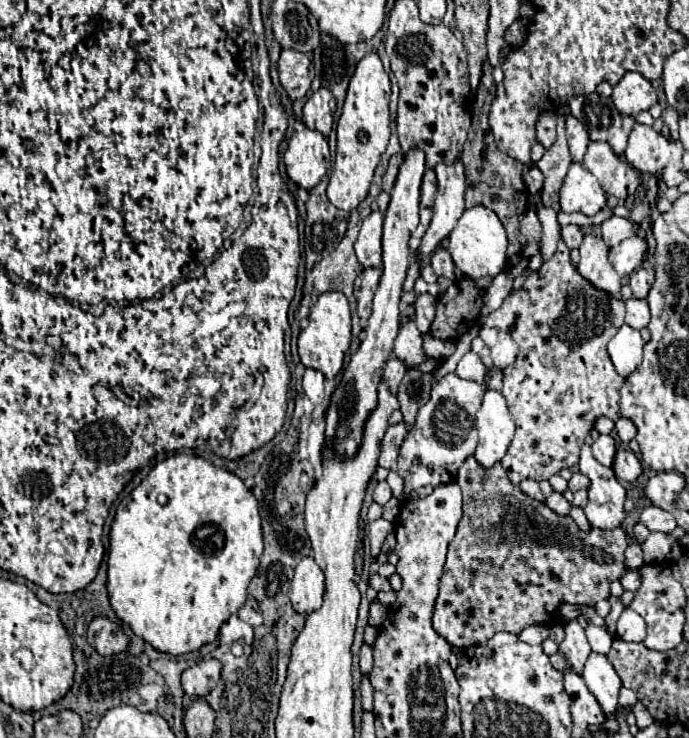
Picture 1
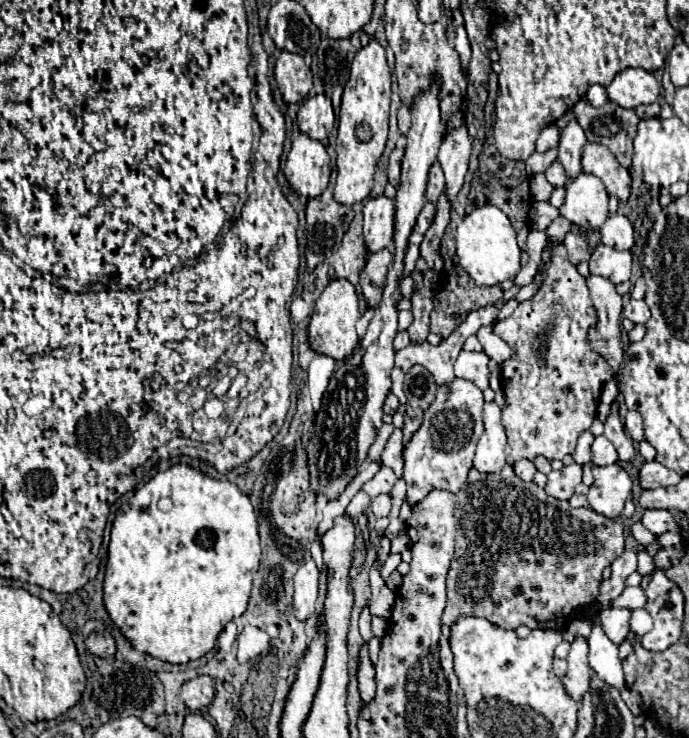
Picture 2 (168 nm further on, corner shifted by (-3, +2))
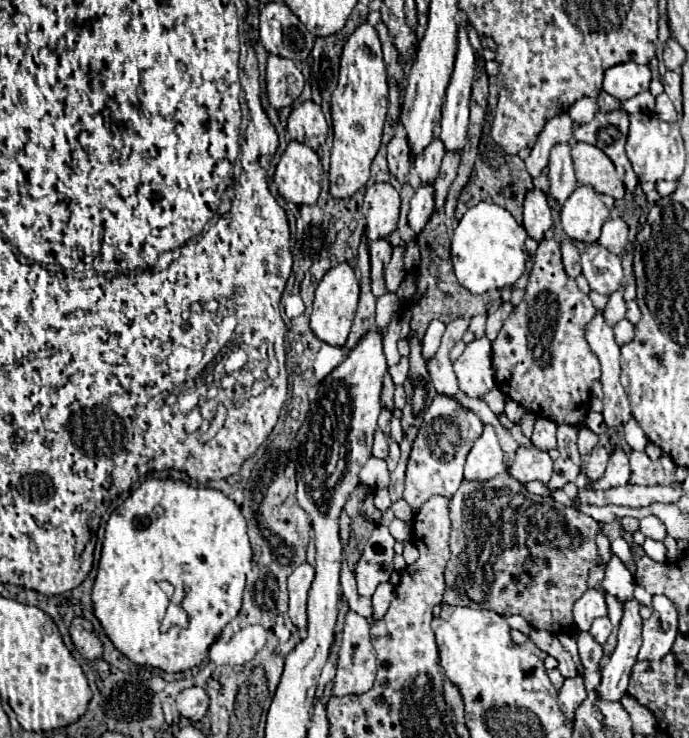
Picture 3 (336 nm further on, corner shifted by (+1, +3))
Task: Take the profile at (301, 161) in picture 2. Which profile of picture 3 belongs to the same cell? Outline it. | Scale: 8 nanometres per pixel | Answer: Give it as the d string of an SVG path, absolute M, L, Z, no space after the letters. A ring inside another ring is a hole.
M290 141L276 165L274 183L278 193L294 205L316 203L320 195L320 179L322 163L316 151L298 141Z

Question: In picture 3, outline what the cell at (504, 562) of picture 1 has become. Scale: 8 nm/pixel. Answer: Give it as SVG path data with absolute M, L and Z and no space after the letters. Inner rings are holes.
M500 473L486 483L462 481L450 499L450 549L452 557L444 572L444 603L490 609L500 615L522 615L532 627L550 633L564 633L572 627L572 605L588 589L588 571L598 561L596 533L600 523L574 507L564 507L552 497L528 493L524 485L508 473Z

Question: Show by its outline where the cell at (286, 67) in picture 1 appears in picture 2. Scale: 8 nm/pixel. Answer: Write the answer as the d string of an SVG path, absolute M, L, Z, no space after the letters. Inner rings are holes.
M284 50L276 60L274 74L276 74L278 88L282 92L282 98L288 104L300 102L308 96L312 88L312 72L300 54L292 54Z

